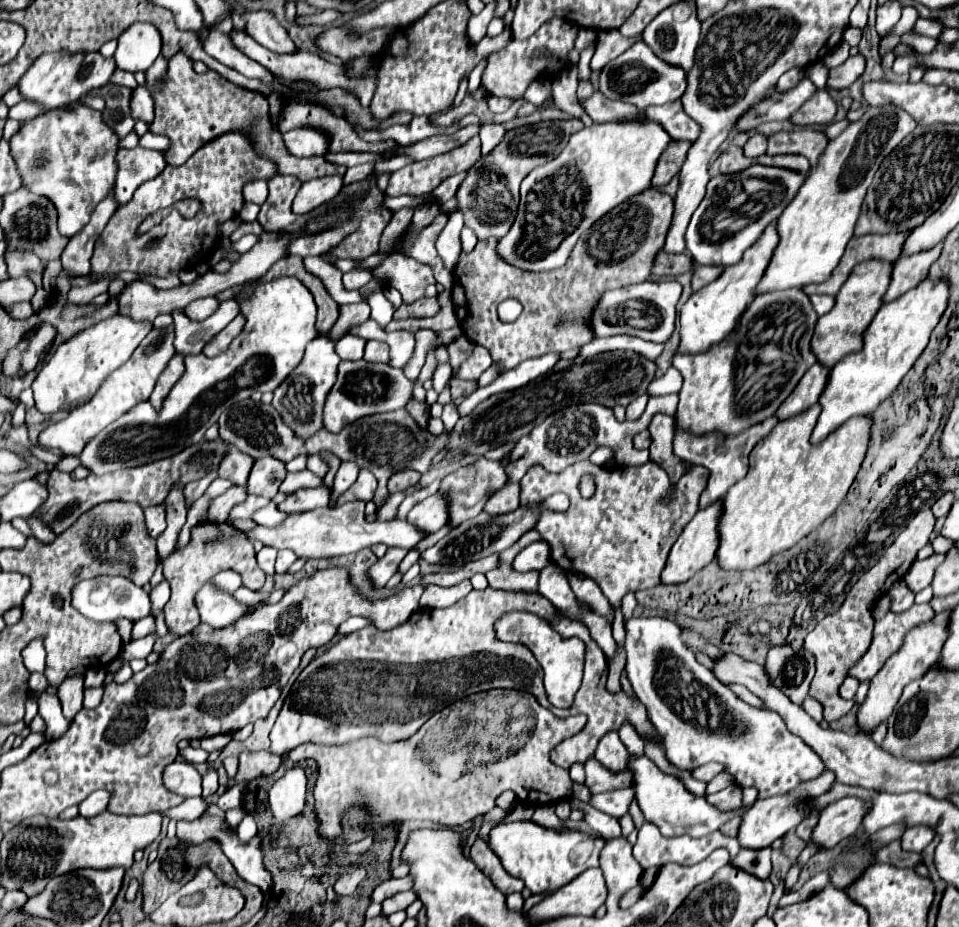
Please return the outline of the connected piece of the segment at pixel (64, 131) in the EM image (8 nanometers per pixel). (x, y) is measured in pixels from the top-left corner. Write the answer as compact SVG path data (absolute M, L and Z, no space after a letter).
M73 104L71 110L55 108L35 120L23 122L17 136L11 138L11 154L17 162L23 186L35 194L53 200L59 212L59 232L67 238L81 232L89 222L93 208L113 188L119 138L101 120L101 112L83 104Z

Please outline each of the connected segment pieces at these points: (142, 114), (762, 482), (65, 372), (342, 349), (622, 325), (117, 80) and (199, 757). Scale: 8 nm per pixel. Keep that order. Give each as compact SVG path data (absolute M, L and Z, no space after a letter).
M139 86L133 92L133 100L131 100L131 114L135 120L143 120L147 124L153 122L153 98L147 92L147 88Z
M813 404L809 410L781 420L773 432L751 450L751 468L747 476L735 482L723 500L723 516L719 524L721 542L717 550L721 568L757 568L771 556L805 538L843 502L863 464L873 418L855 416L831 432L821 444L811 444L809 438L819 412L821 406Z
M115 314L107 320L101 320L95 326L81 330L73 338L65 340L55 350L51 360L39 370L39 374L33 382L37 410L51 414L51 412L59 412L59 410L69 410L71 404L77 406L77 404L89 402L93 398L93 394L97 392L97 388L101 386L101 382L113 370L117 370L121 364L125 364L125 360L129 360L129 356L133 354L137 344L141 344L141 340L147 336L147 332L151 328L153 328L153 324L147 320L135 322L127 316Z
M345 334L337 342L337 354L339 354L341 360L361 360L363 358L363 348L365 348L365 340L357 338L353 334Z
M647 280L643 284L625 286L619 290L609 290L597 300L597 308L593 308L593 316L589 318L589 326L593 328L593 336L615 336L615 334L629 334L649 342L667 342L675 330L675 304L681 296L681 284L675 280Z
M115 70L115 72L113 72L109 84L115 84L115 86L127 86L127 88L131 88L131 90L137 88L137 82L135 82L133 74L129 74L129 72L121 72L121 70Z
M187 746L187 748L179 750L179 756L181 756L183 760L187 760L189 764L203 764L209 754L207 754L205 750L201 750L201 748L191 748L191 746Z

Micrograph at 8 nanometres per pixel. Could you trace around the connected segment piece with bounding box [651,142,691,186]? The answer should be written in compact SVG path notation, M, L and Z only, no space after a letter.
M677 142L677 144L671 144L667 152L663 152L663 156L659 158L659 164L657 164L657 170L655 170L655 176L653 176L653 186L663 186L667 184L683 166L685 162L685 156L687 156L687 150L691 148L691 142Z

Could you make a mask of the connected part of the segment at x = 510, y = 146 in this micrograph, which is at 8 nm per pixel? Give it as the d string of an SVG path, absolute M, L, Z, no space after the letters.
M571 118L571 120L539 122L507 132L503 142L487 158L479 158L479 162L471 170L467 170L467 178L457 190L459 210L465 214L465 226L477 230L479 240L489 236L503 238L509 232L517 214L521 180L539 164L545 164L555 154L561 154L571 134L581 128L583 128L581 120Z

